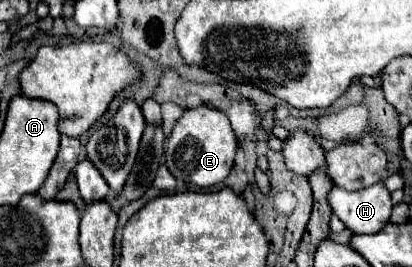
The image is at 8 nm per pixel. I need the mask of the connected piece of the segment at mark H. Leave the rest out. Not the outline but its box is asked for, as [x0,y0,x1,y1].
[328,183,392,233]

